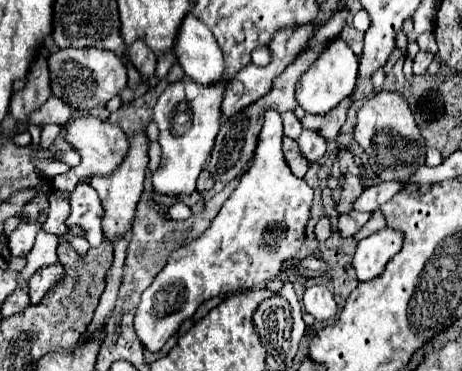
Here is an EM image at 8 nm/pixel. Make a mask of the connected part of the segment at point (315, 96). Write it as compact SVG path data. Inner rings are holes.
M338 36L320 52L316 62L298 80L298 104L310 114L326 114L344 98L348 98L356 88L358 56L352 48Z

